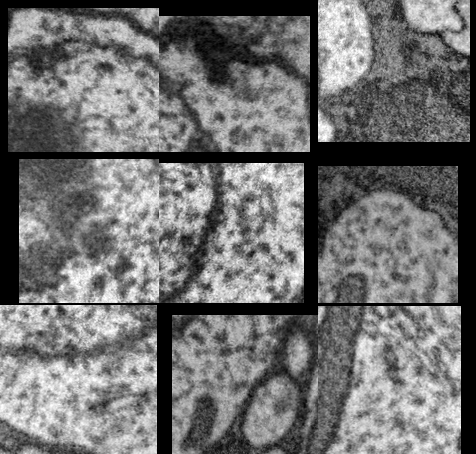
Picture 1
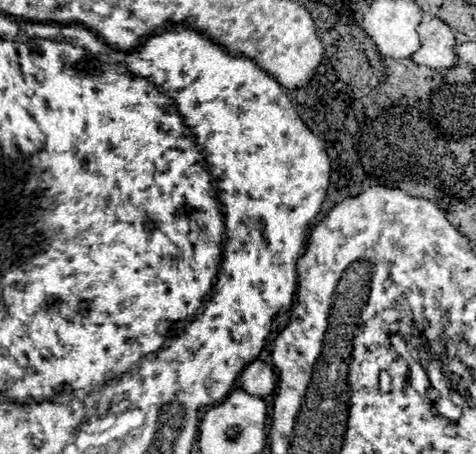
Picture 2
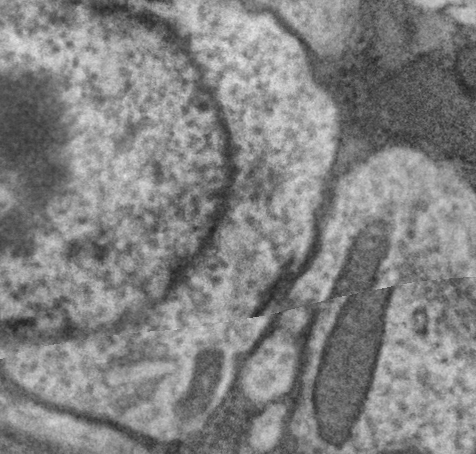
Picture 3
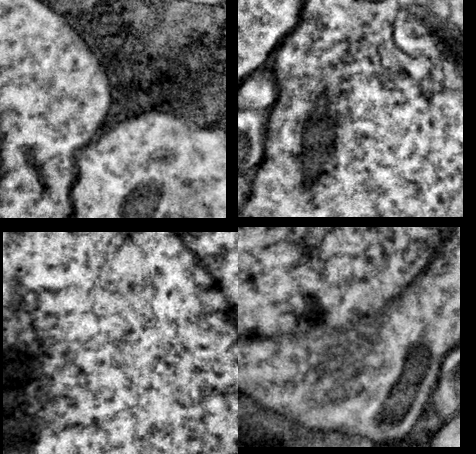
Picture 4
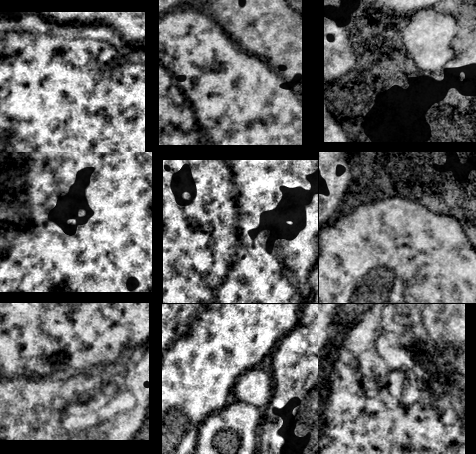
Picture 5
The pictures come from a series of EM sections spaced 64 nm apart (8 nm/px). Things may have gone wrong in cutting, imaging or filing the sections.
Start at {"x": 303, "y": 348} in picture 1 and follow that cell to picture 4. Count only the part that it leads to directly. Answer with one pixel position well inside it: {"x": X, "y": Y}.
{"x": 257, "y": 93}

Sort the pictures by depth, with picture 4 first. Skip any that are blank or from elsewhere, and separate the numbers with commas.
4, 5, 2, 3, 1

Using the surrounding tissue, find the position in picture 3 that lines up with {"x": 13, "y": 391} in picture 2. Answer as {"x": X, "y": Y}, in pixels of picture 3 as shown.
{"x": 22, "y": 331}

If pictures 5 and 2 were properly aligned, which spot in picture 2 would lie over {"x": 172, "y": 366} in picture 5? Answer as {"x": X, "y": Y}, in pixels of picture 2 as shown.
{"x": 170, "y": 365}

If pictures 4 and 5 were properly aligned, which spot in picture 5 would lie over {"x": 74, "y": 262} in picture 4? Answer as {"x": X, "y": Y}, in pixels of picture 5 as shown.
{"x": 52, "y": 92}

